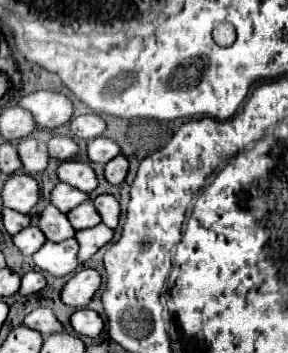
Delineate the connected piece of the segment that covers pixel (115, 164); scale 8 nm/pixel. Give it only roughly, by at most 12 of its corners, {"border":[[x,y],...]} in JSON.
{"border":[[117,155],[105,165],[111,185],[121,185],[129,171],[125,155]]}

